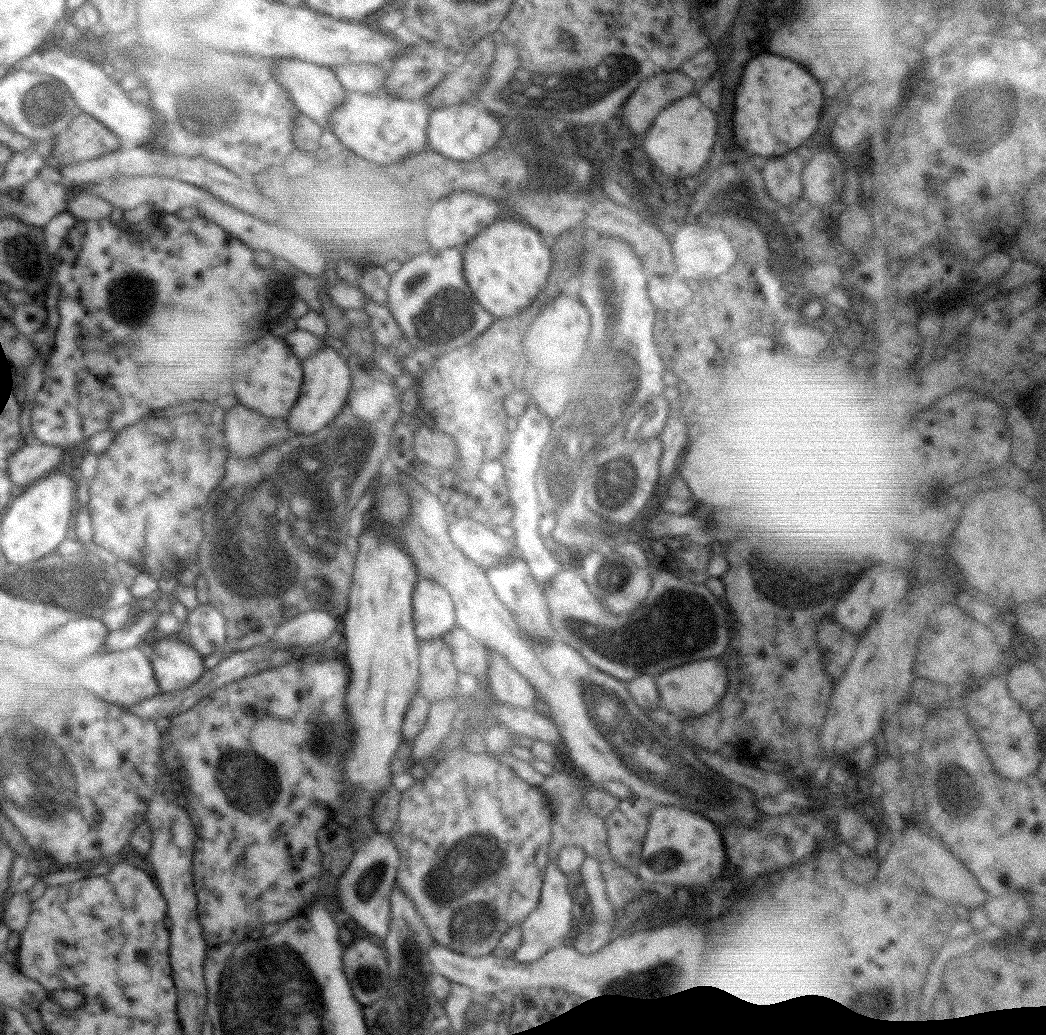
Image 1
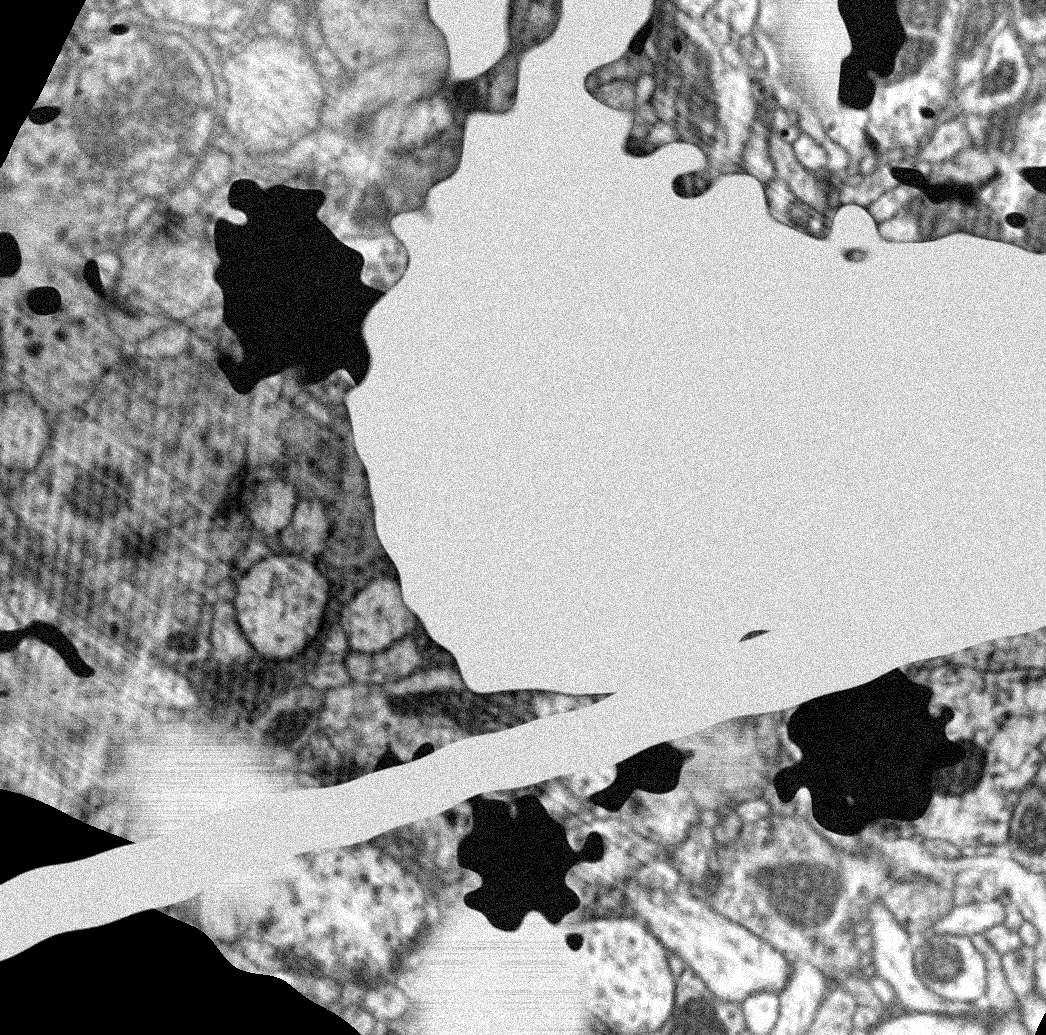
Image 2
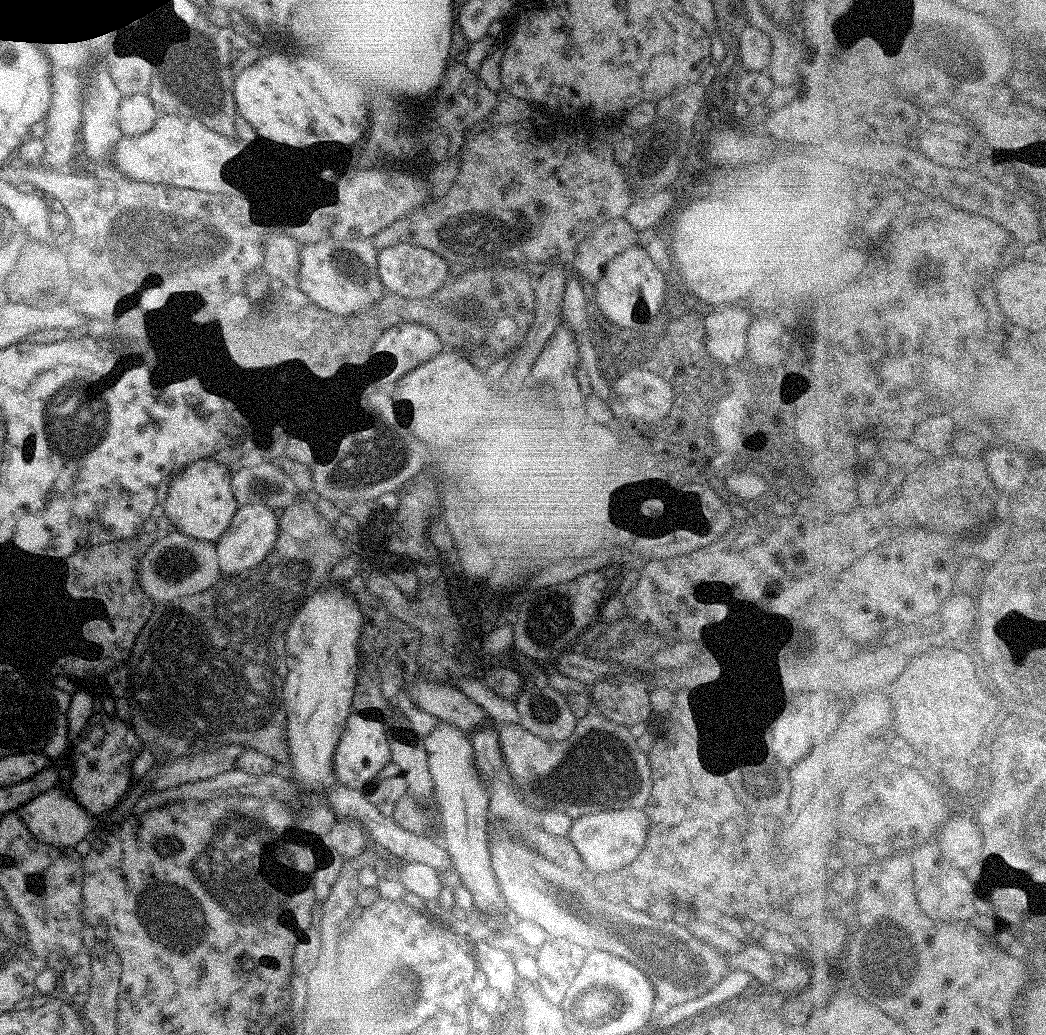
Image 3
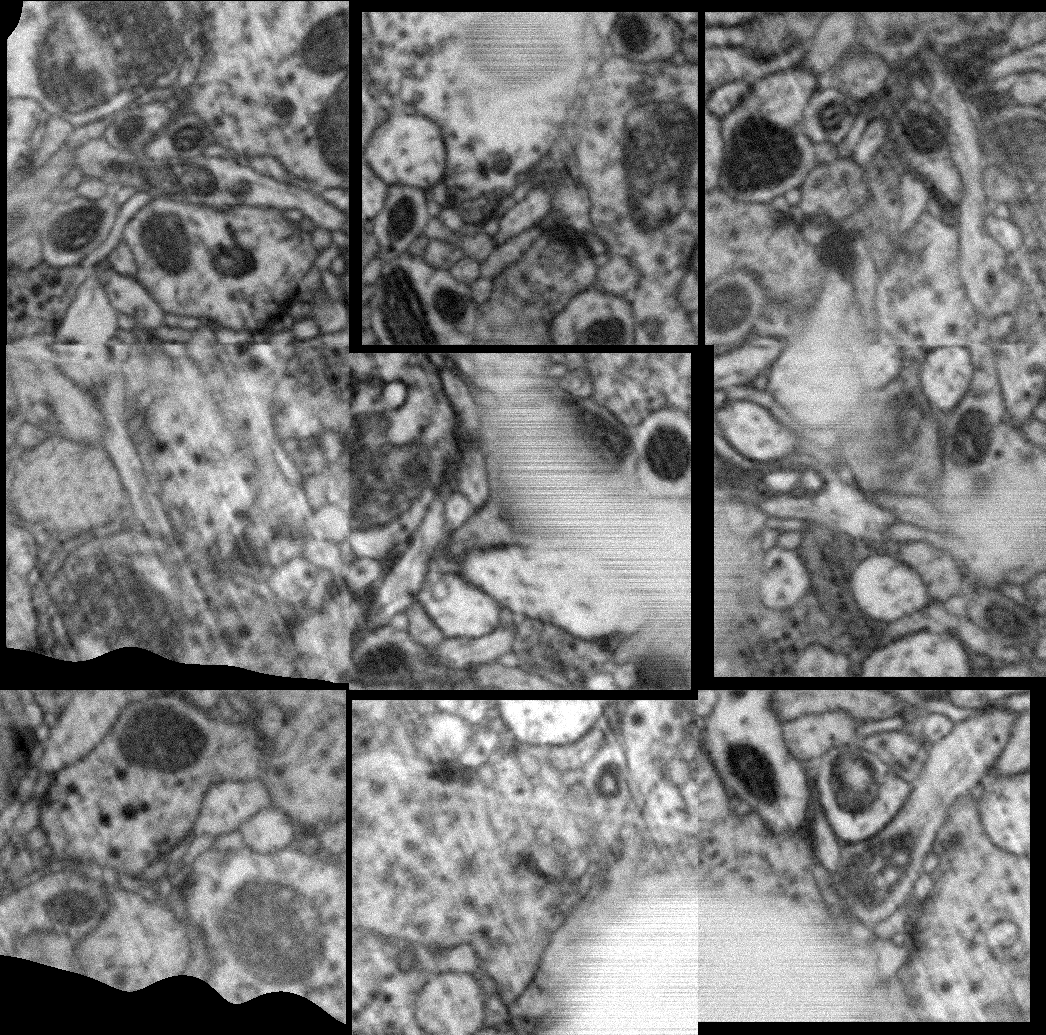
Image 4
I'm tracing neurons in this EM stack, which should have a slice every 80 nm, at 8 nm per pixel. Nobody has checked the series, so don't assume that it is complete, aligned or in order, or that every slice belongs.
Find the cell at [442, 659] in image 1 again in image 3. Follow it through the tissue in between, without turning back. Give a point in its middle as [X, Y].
[347, 838]

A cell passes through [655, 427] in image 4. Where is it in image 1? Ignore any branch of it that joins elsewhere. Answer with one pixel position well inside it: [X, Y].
[247, 434]

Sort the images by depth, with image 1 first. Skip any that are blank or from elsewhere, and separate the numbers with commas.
1, 2, 3, 4

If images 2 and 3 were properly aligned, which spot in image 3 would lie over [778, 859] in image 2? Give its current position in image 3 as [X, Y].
[190, 266]

